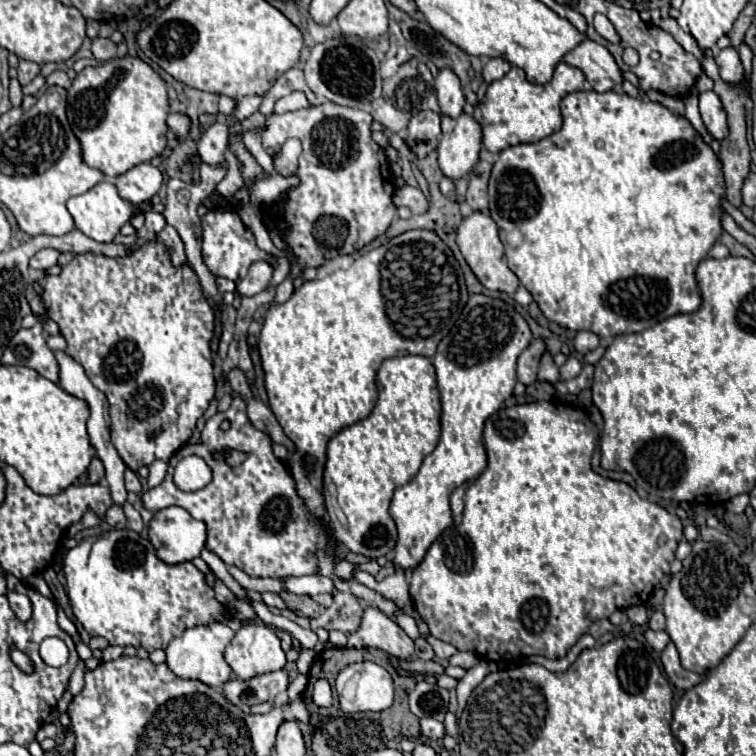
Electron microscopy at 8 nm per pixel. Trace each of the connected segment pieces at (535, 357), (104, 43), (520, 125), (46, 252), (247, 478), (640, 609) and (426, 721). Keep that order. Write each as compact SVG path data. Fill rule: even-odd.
M542 339L532 341L528 349L522 351L518 357L518 381L524 385L532 385L538 375L538 363L546 351L546 343Z
M96 37L92 41L92 53L98 61L108 61L112 57L116 57L116 43L112 43L110 39L102 39L102 37Z
M564 61L556 65L552 79L544 85L530 83L520 67L512 67L502 79L490 83L482 103L474 109L474 117L480 121L484 131L484 147L496 155L506 147L520 143L538 143L540 139L556 133L562 127L560 101L568 93L582 89L584 81L584 73Z
M40 249L40 251L30 259L30 267L32 267L32 269L38 269L38 271L48 269L48 267L56 265L58 255L60 255L60 253L58 253L56 249Z
M234 397L232 405L224 413L210 417L202 429L200 445L182 447L172 459L164 481L142 495L144 507L160 511L172 505L186 509L194 519L206 523L206 549L216 553L226 565L236 565L250 577L300 577L318 571L316 541L320 535L320 525L308 513L302 497L296 493L296 483L288 473L286 465L274 457L272 441L266 433L258 431L248 415L246 401ZM228 419L230 429L222 431L220 423ZM218 449L238 449L246 451L248 457L238 467L230 467L224 461L212 457ZM186 455L202 457L212 469L212 481L192 493L184 493L174 485L172 473L176 463Z
M635 605L627 608L626 614L634 625L644 625L647 623L647 609L643 605Z
M424 717L420 719L420 725L422 725L422 735L428 737L430 741L438 741L444 737L444 723L436 721L436 719L430 719L430 717Z

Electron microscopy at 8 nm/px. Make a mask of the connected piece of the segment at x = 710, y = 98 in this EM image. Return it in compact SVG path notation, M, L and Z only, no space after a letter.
M714 91L700 93L700 115L712 137L722 141L722 137L726 137L728 123L726 123L726 111L722 107L722 101Z

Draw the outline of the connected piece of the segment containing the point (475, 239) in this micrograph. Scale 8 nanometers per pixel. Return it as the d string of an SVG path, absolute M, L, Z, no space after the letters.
M474 211L470 217L466 217L458 229L458 247L466 259L466 263L470 265L470 269L474 271L474 275L478 277L478 281L490 289L490 291L504 291L508 295L514 295L514 291L518 289L520 281L518 277L510 271L506 257L504 257L504 247L502 241L498 237L498 227L492 221L490 215L484 215L480 211Z

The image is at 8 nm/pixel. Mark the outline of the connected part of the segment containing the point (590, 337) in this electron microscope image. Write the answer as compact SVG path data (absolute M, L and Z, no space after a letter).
M580 331L576 335L576 339L574 339L574 349L578 353L582 353L582 355L586 355L592 349L596 349L598 345L600 345L600 339L594 333L590 333L590 331Z

